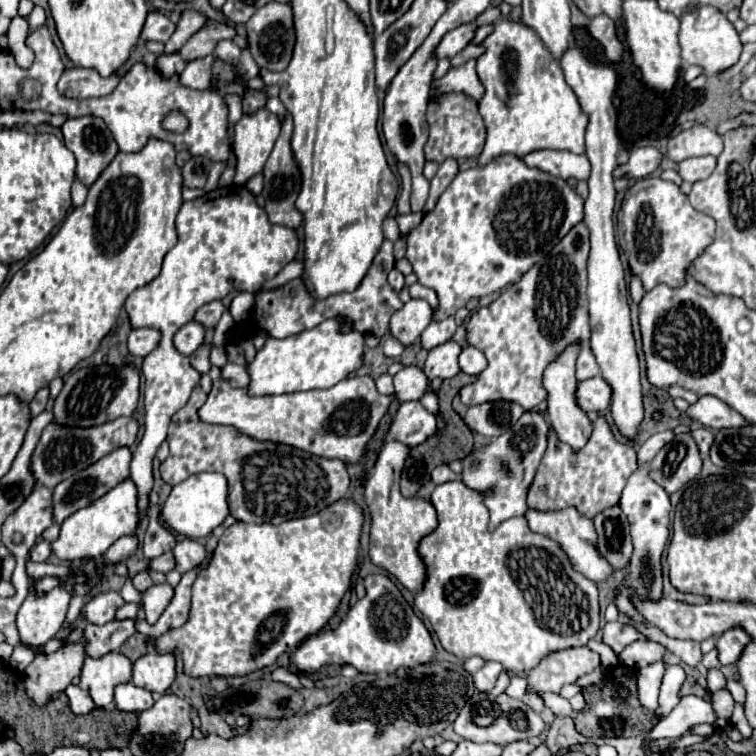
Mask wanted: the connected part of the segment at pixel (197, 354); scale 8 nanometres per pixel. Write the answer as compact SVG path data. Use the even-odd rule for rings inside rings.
M198 347L192 355L190 355L190 365L200 371L200 373L208 373L210 369L210 361L208 361L208 353L210 353L210 347Z

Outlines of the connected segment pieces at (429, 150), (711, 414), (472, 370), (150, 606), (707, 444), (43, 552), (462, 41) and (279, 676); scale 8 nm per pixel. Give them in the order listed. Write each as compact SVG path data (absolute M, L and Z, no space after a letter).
M444 93L438 99L430 99L428 111L426 111L426 121L430 125L430 135L424 145L424 155L426 161L436 161L442 163L446 159L466 159L466 157L478 157L484 139L486 139L486 127L484 121L478 113L476 99L464 93Z
M712 395L698 397L698 401L688 407L686 415L690 419L702 423L704 427L712 427L712 429L740 427L740 425L748 423L740 413L732 411L732 407L728 407L724 401L712 397Z
M462 347L462 353L458 357L458 363L460 363L460 369L468 375L478 375L484 367L486 367L486 359L484 359L484 353L478 351L476 347Z
M168 583L162 585L152 585L144 595L142 595L142 603L144 603L144 613L146 613L146 621L148 623L156 623L160 613L166 609L166 605L172 601L174 597L174 587L170 587Z
M700 427L700 429L692 431L690 435L692 435L692 439L696 441L696 445L698 445L698 449L700 449L700 455L702 455L702 457L708 455L708 451L710 451L710 447L712 447L712 439L714 439L712 433L710 433L708 429Z
M40 539L40 541L34 545L34 549L30 551L30 561L46 561L46 559L50 557L50 553L52 553L50 543L44 541L44 539Z
M468 23L468 25L460 25L460 27L448 31L448 33L440 39L440 43L434 47L436 59L444 59L444 57L446 57L446 59L452 59L456 53L460 53L460 51L470 43L470 39L472 39L472 35L474 35L474 29L476 29L476 27L472 27L472 25Z
M276 667L276 669L272 671L272 679L274 679L274 681L280 681L280 683L288 683L290 687L302 689L296 673L294 673L290 667Z

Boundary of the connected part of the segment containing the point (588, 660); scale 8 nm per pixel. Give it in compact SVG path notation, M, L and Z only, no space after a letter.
M588 647L554 651L526 673L528 689L522 701L530 705L536 713L542 713L544 709L544 701L540 697L542 693L560 693L564 685L574 683L580 677L592 673L598 665L600 665L598 653L590 651Z

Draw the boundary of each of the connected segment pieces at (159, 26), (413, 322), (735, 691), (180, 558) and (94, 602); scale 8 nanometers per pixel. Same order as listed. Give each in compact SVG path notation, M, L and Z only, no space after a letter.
M152 11L146 17L146 23L144 23L140 37L144 41L168 41L174 31L176 31L176 25L166 15Z
M410 299L400 311L396 311L390 319L390 333L410 345L432 321L432 309L424 299Z
M727 681L726 689L731 693L735 702L738 702L742 705L744 704L746 699L746 692L738 681Z
M182 539L174 547L174 559L176 559L176 569L184 573L196 565L202 565L202 561L206 559L206 549L202 543L194 539Z
M104 591L94 595L84 607L82 615L88 623L94 625L104 625L116 617L116 611L124 605L124 599L120 597L118 591Z

